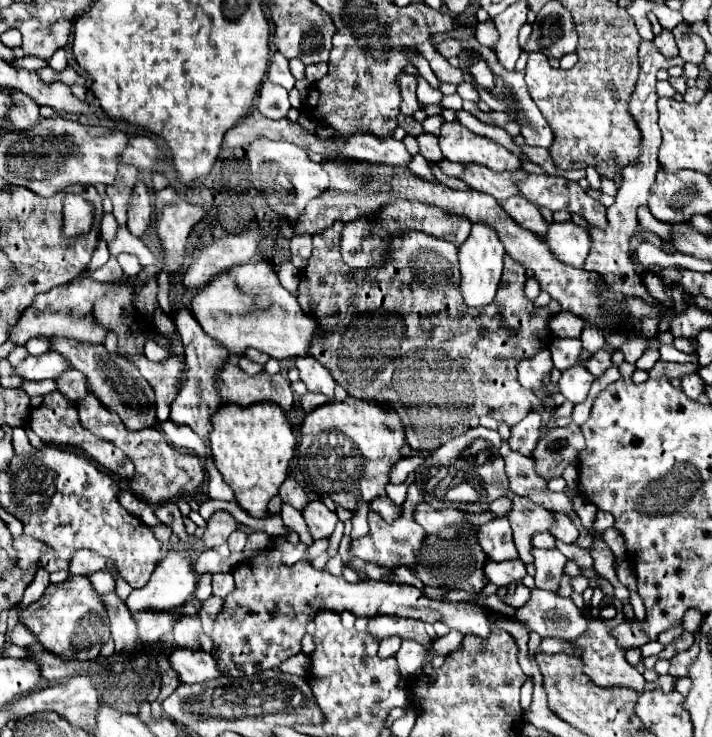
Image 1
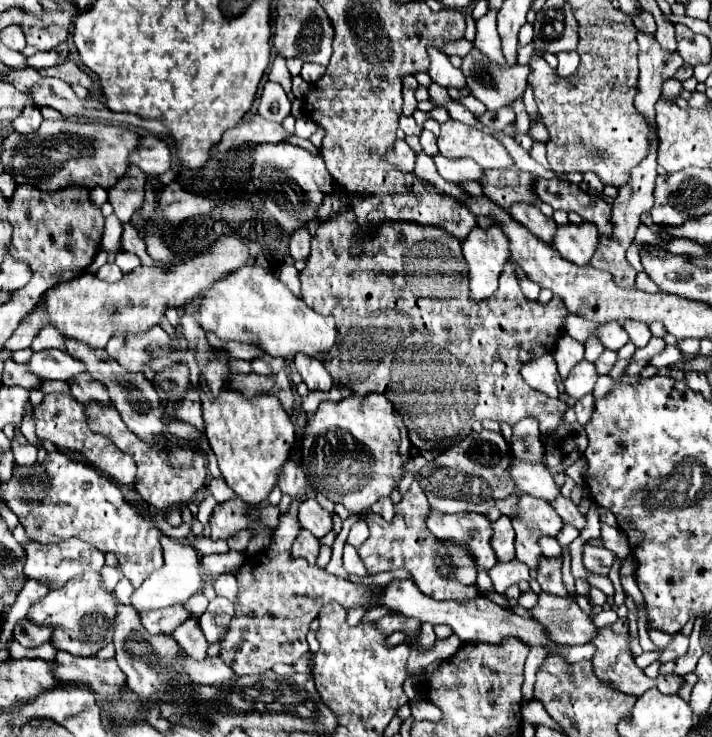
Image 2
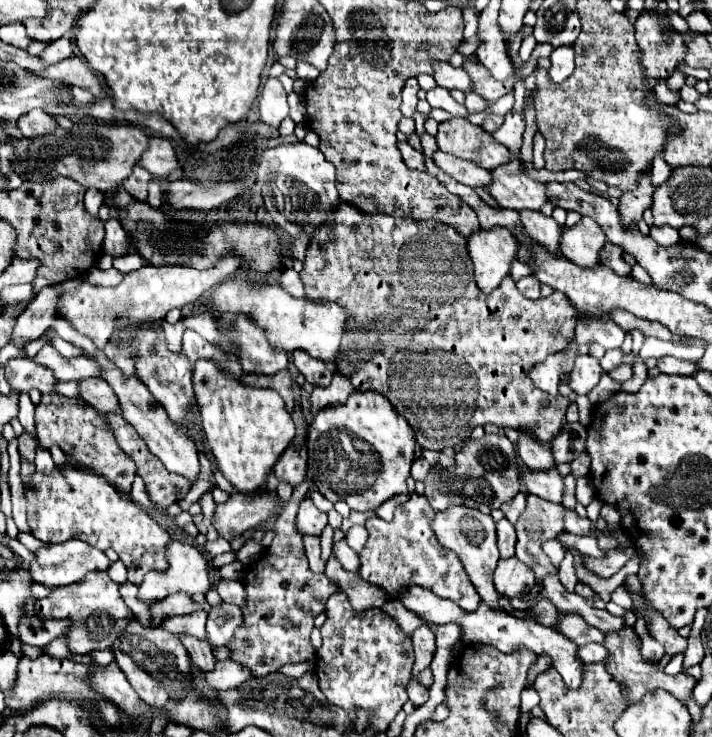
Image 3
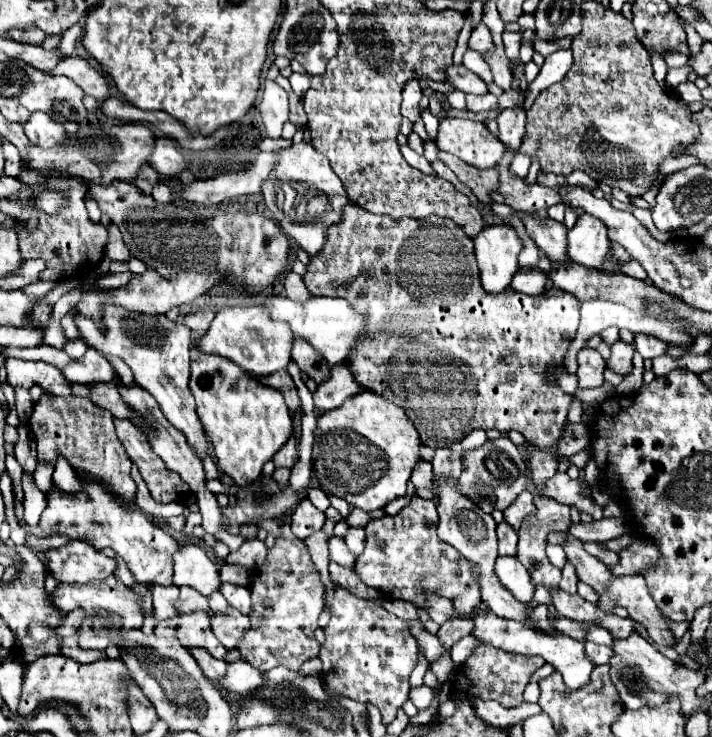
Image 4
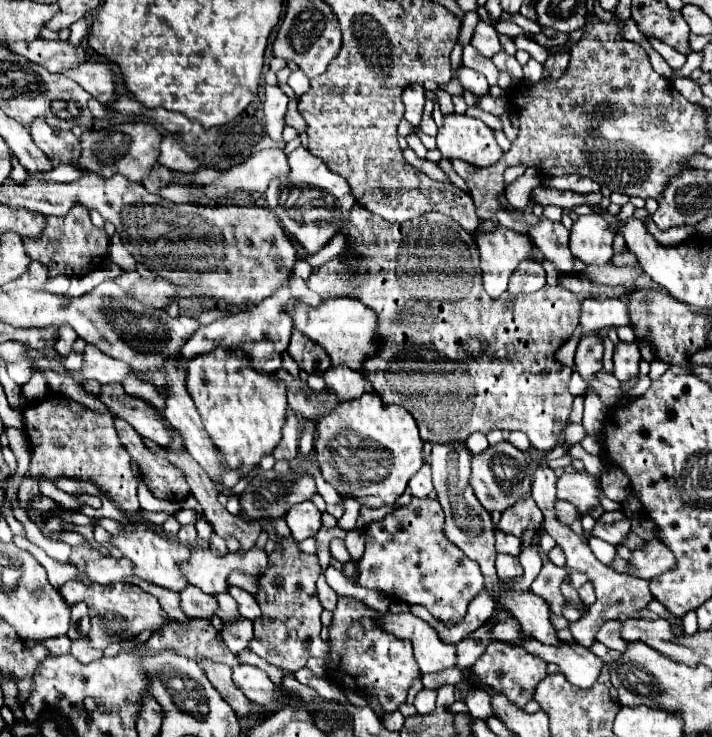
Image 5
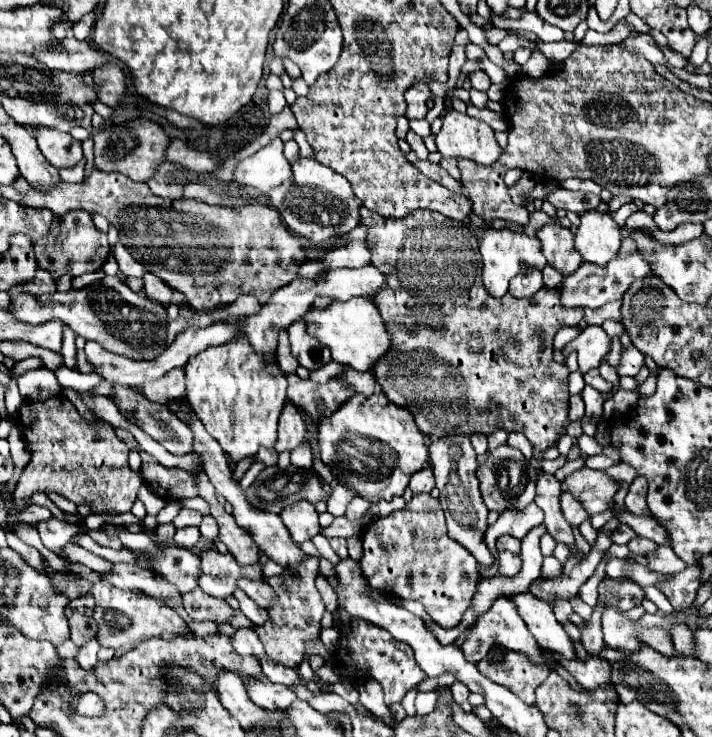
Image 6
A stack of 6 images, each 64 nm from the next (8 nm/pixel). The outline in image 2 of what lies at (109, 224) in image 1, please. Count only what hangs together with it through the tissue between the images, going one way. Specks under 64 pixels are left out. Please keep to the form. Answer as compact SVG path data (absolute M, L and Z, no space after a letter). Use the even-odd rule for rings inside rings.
M110 214L106 218L106 230L102 236L102 250L120 252L120 244L122 244L122 222L116 218L116 214Z

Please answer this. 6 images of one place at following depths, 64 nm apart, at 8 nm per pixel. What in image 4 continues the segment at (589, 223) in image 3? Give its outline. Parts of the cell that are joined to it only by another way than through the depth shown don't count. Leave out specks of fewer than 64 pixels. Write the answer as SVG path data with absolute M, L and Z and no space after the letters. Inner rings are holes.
M582 214L568 232L568 256L572 262L586 268L602 268L610 250L608 228L602 220Z

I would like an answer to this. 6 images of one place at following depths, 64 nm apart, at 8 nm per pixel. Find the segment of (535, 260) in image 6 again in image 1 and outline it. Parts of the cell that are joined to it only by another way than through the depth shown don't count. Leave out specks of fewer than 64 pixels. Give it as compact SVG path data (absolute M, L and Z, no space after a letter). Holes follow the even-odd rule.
M474 224L468 240L460 246L460 272L462 272L462 296L466 306L478 308L486 306L494 300L500 276L502 276L502 260L506 256L506 250L502 246L500 236L494 228L486 224Z

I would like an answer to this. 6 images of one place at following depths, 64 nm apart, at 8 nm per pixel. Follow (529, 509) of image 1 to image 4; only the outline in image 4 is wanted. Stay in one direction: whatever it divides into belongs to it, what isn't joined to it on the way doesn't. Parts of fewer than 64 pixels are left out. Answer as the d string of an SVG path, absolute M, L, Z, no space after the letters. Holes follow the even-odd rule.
M534 496L534 502L536 502L536 508L538 508L538 514L526 518L522 522L522 528L518 530L518 558L520 562L530 570L530 576L532 576L532 584L538 586L538 584L544 584L548 590L554 590L558 588L560 580L562 580L562 570L556 568L554 564L550 564L550 560L546 558L546 536L554 530L568 530L570 528L570 506L566 504L560 504L552 498L544 498L544 496Z

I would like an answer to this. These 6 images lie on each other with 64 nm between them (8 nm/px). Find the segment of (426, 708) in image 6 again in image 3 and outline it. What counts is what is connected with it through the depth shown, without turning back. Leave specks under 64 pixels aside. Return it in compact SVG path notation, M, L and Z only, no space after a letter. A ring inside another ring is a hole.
M410 682L408 684L408 696L410 696L410 702L414 704L414 706L422 706L422 704L426 704L428 702L428 688L426 686L422 686L420 682Z

